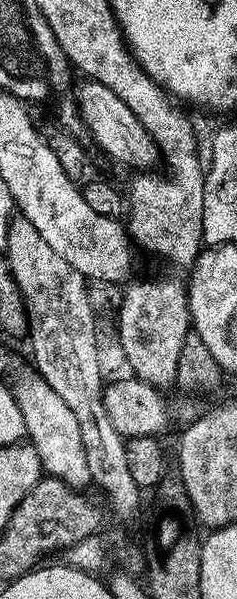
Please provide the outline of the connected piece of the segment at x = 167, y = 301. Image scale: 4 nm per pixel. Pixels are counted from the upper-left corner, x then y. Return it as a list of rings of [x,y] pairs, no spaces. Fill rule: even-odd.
[[[166,275],[163,279],[138,279],[129,283],[125,284],[126,292],[118,307],[118,343],[122,346],[122,355],[134,370],[131,371],[133,378],[166,389],[176,380],[180,349],[191,330],[183,280]]]

